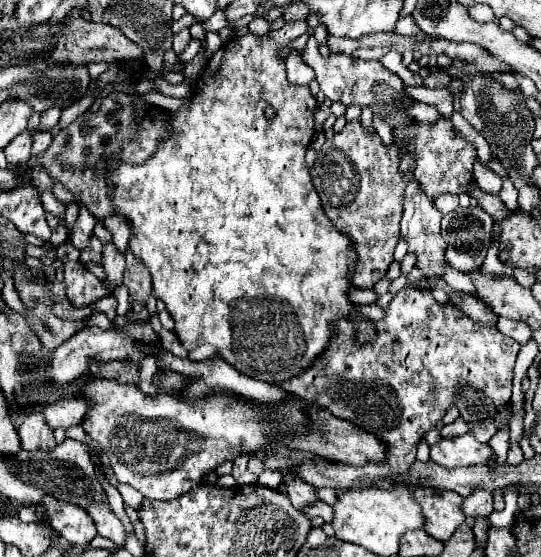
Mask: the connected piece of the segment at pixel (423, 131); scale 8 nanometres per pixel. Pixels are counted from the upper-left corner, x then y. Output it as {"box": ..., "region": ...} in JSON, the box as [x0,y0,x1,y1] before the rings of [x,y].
{"box":[394,115,478,200],"region":[[[440,115],[435,125],[426,124],[426,122],[414,122],[416,130],[414,136],[406,136],[406,128],[410,126],[410,122],[406,122],[404,126],[398,126],[394,130],[394,144],[398,144],[404,152],[414,154],[416,164],[414,164],[414,178],[418,180],[420,188],[424,190],[424,194],[430,200],[436,200],[436,196],[440,194],[468,194],[468,184],[474,182],[472,176],[472,164],[476,162],[478,154],[472,142],[464,140],[456,130],[450,119],[444,119]]]}

